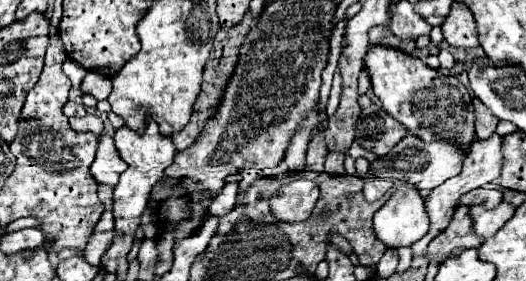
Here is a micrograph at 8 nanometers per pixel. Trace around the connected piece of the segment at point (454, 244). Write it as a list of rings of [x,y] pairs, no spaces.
[[[460,205],[450,221],[450,225],[430,241],[428,245],[428,259],[446,259],[450,255],[458,255],[466,249],[480,249],[484,239],[480,239],[472,231],[472,217],[470,207]]]

